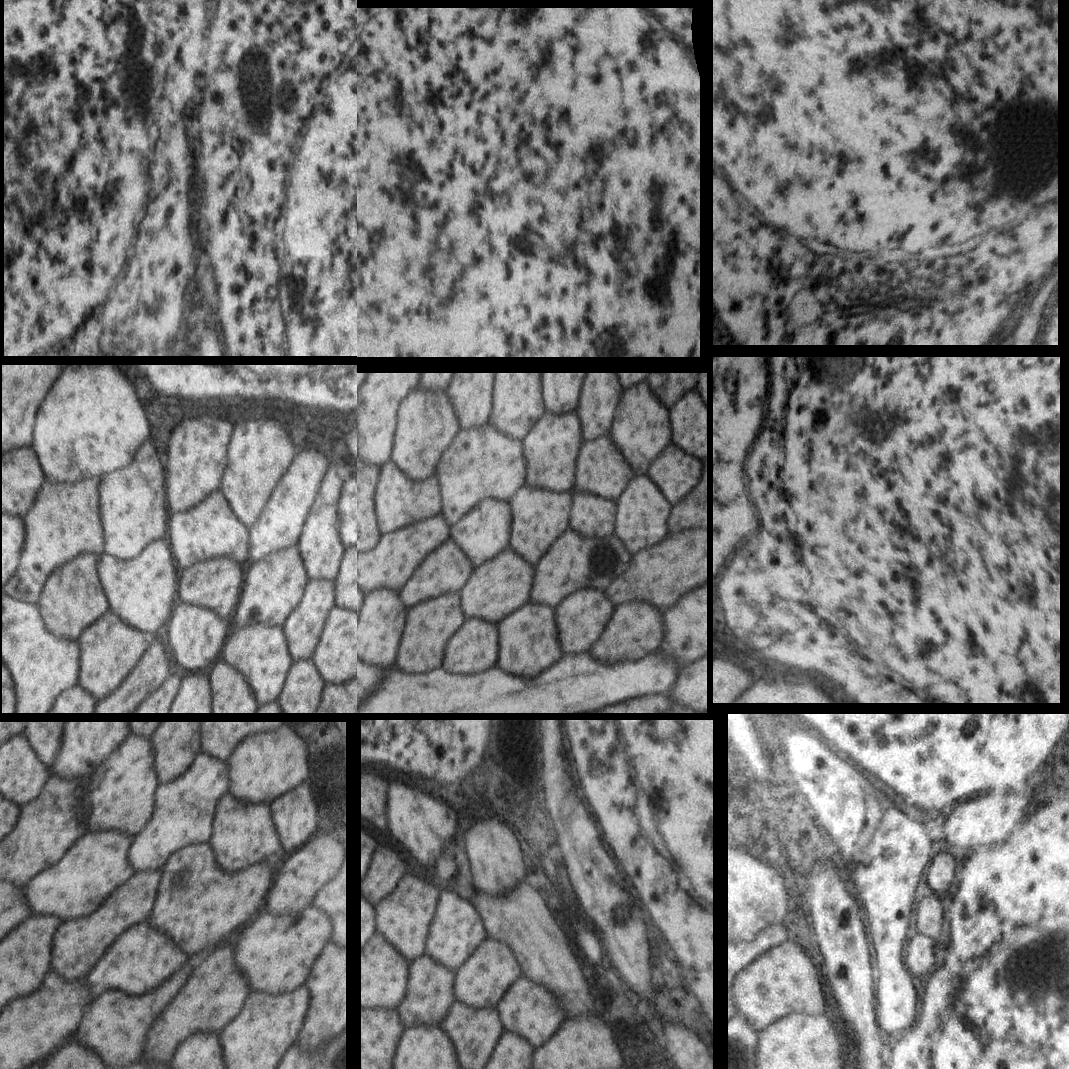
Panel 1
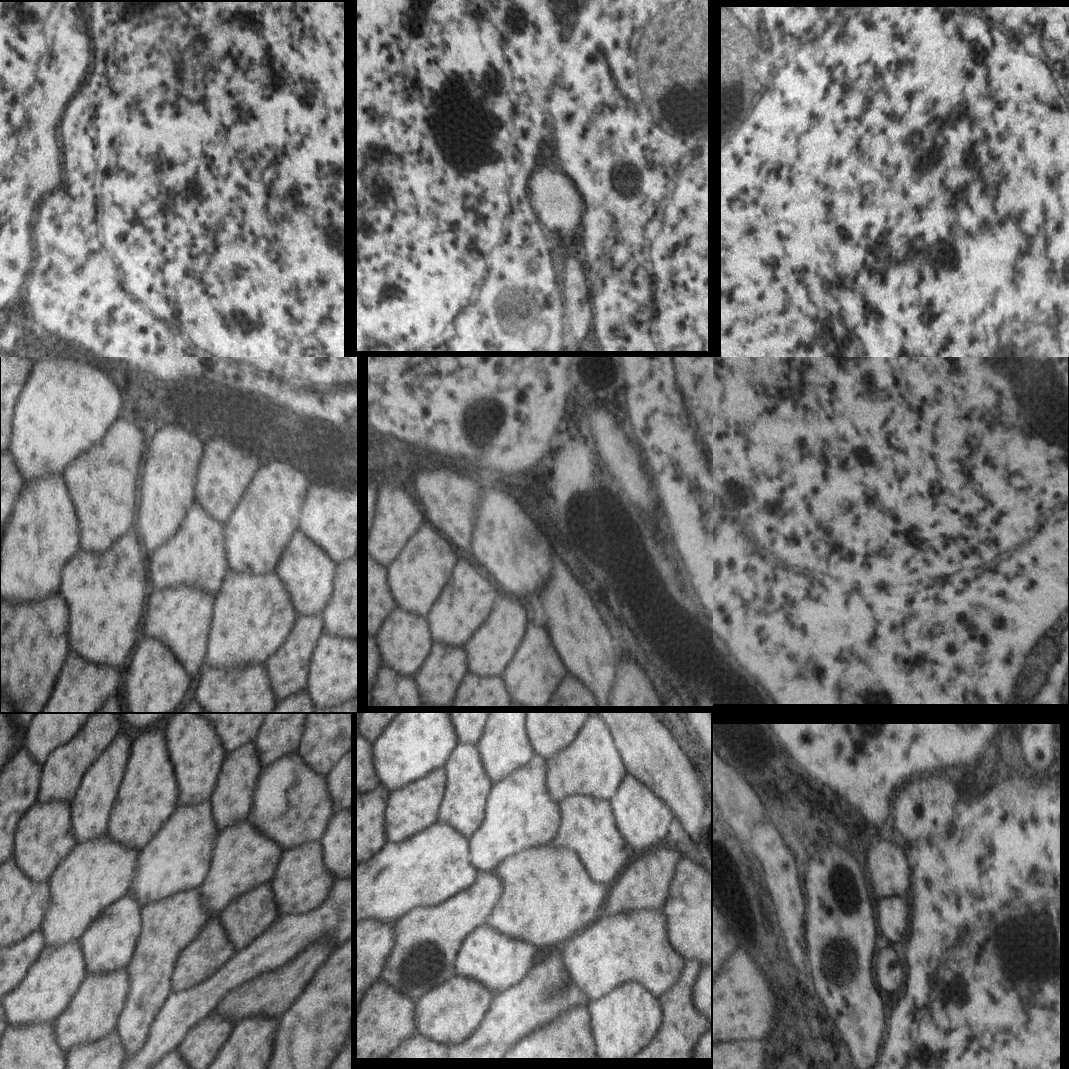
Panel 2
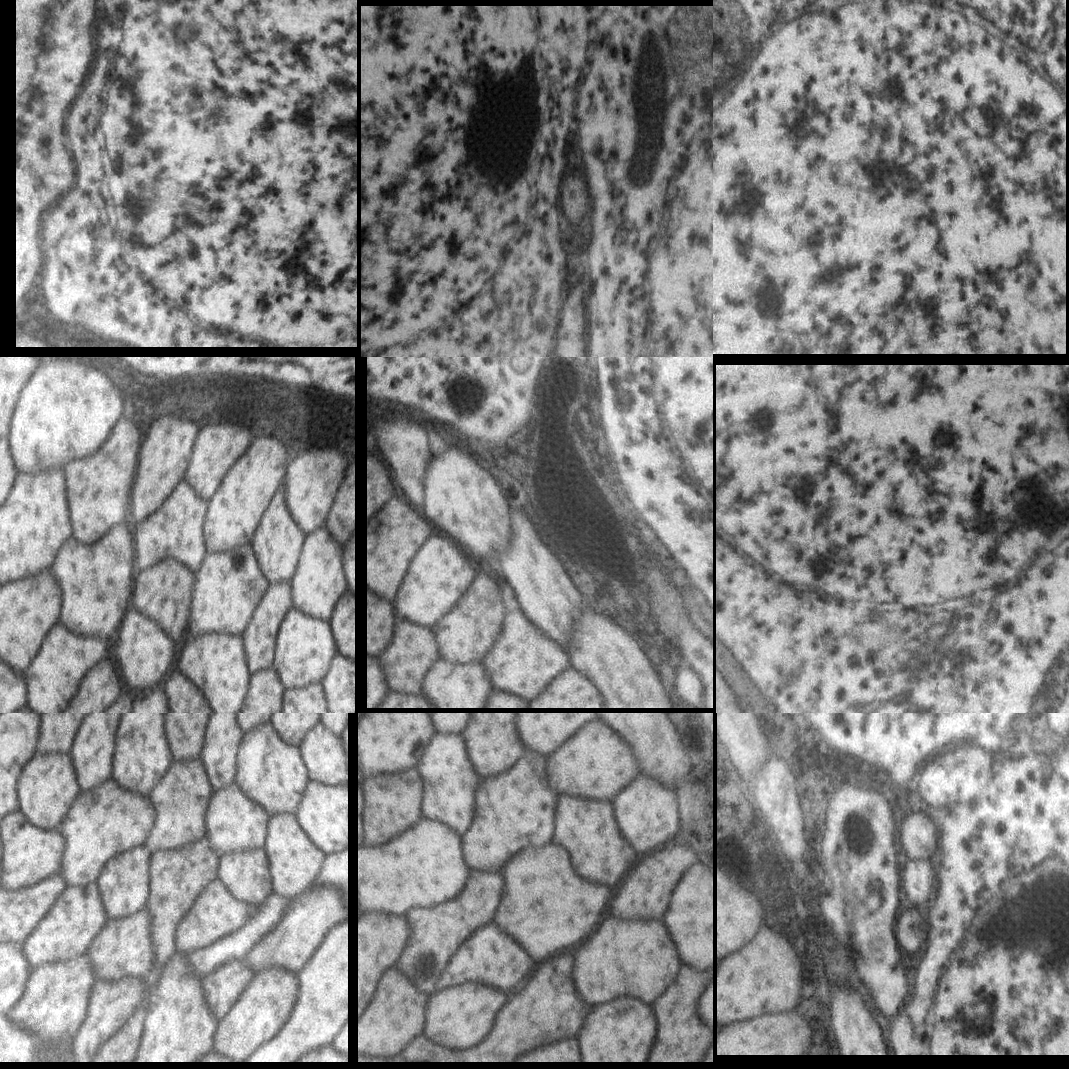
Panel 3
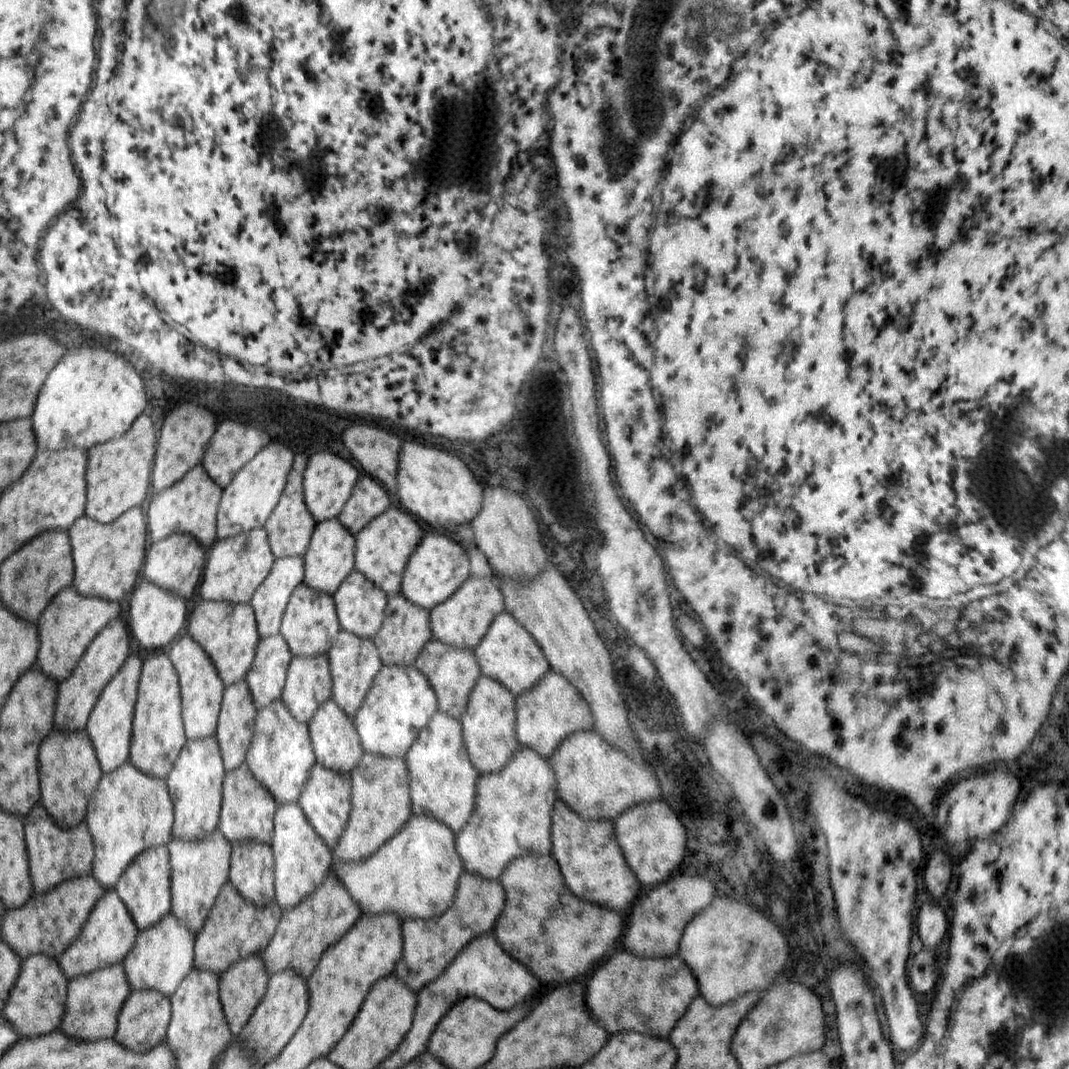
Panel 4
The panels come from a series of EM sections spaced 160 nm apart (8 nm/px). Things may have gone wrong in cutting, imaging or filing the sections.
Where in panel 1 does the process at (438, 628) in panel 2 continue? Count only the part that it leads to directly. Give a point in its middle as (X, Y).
(456, 930)

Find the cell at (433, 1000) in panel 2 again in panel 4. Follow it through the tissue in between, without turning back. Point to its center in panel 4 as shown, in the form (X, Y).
(466, 1040)

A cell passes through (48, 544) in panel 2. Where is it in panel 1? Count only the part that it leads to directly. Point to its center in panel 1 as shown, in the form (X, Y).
(67, 523)

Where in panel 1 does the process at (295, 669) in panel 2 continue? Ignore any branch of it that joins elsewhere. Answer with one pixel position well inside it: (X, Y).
(305, 628)

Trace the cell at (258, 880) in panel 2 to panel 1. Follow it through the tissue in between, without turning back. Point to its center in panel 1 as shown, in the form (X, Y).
(602, 469)

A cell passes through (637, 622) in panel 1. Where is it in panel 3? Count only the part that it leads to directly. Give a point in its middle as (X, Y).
(261, 1015)

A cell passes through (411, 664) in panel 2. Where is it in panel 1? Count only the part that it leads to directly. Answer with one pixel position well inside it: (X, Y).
(382, 976)

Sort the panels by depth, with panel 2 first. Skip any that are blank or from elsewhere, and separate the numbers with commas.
2, 3, 4, 1

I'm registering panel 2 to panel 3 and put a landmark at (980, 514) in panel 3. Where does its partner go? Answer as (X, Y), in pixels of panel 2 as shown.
(954, 511)

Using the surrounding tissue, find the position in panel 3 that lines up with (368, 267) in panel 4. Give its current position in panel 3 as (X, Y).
(397, 247)

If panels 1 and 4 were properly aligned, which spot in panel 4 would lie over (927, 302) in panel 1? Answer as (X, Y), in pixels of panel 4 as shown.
(978, 651)

